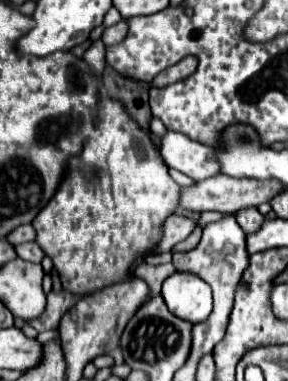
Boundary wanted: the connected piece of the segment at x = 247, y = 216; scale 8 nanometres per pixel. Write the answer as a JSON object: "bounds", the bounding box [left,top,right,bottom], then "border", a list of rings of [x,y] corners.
{"bounds":[235,207,263,233],"border":[[[247,207],[247,209],[241,209],[235,213],[237,217],[237,223],[241,225],[241,229],[245,233],[251,233],[251,231],[257,231],[261,227],[261,221],[263,221],[263,215],[257,211],[257,207]]]}

